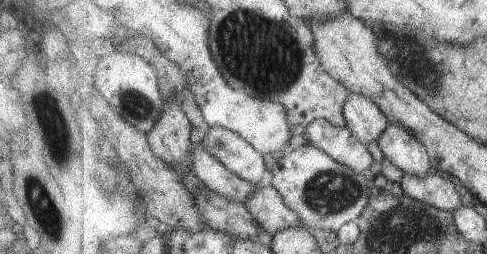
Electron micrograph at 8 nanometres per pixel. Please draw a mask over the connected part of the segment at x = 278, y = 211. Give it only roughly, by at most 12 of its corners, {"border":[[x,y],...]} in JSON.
{"border":[[272,183],[260,186],[246,204],[272,236],[303,228]]}

